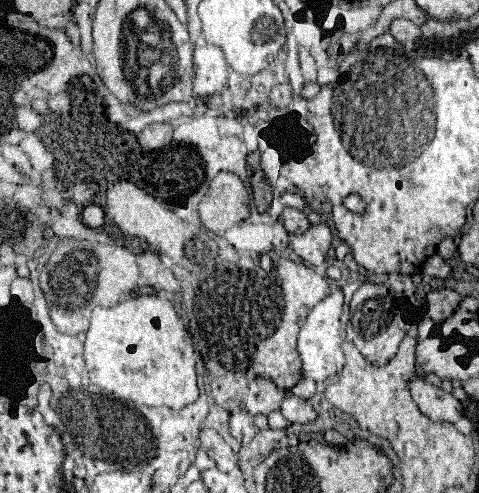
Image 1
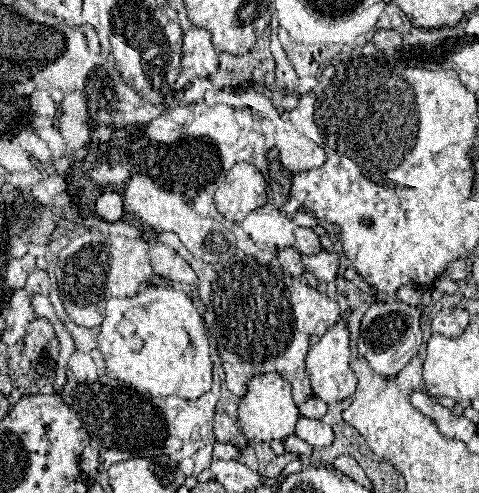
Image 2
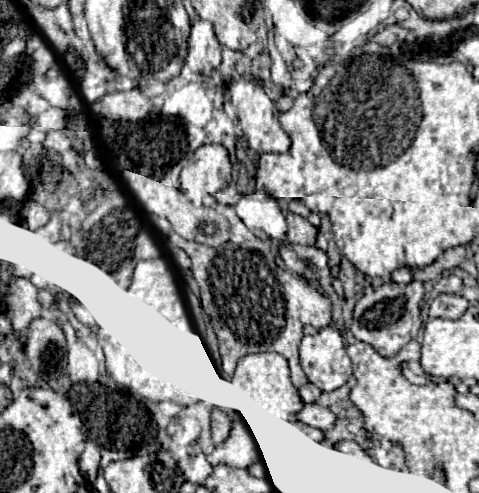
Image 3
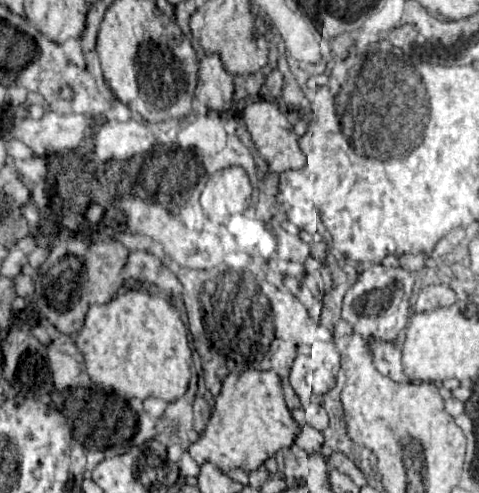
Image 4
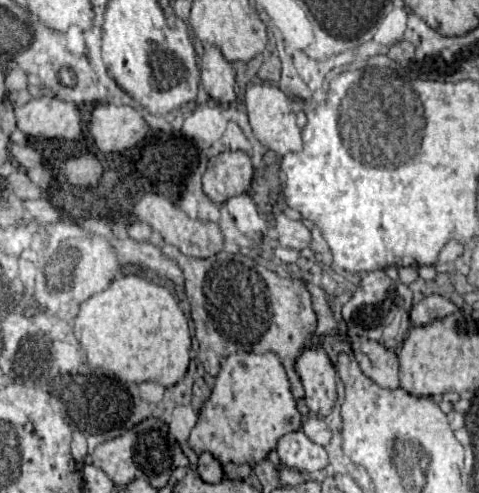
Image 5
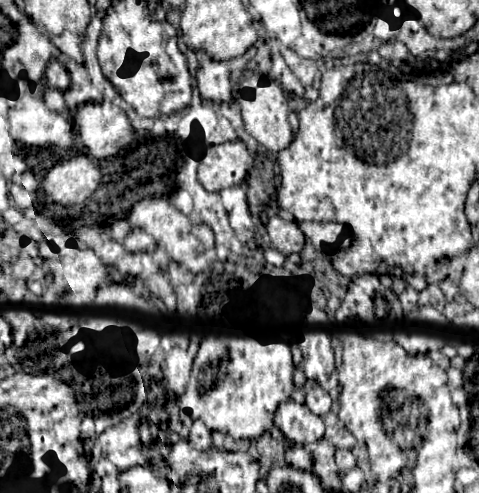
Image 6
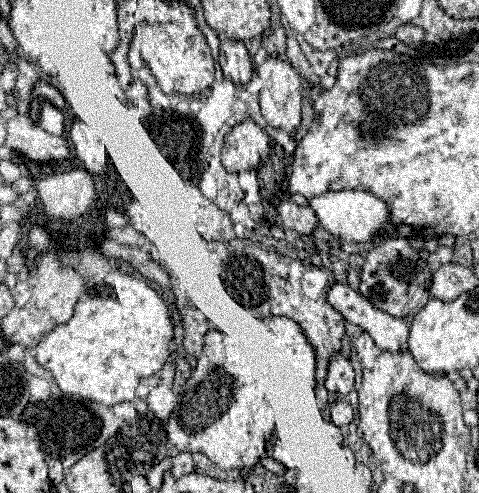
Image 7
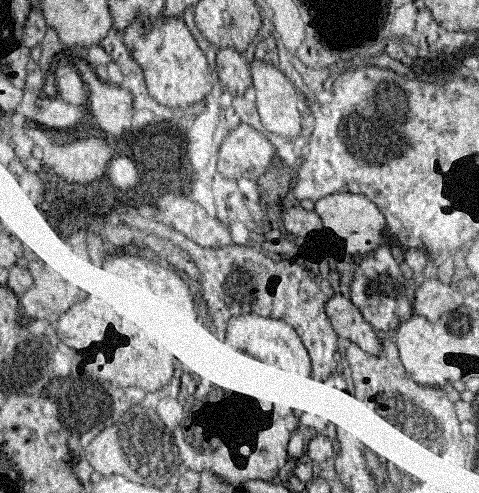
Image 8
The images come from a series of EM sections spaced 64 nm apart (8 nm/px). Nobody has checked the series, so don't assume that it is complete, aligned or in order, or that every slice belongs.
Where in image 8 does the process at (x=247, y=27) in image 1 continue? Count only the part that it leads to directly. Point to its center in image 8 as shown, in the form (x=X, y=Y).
(x=228, y=17)

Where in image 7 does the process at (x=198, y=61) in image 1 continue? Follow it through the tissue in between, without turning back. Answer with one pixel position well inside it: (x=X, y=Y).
(x=234, y=60)

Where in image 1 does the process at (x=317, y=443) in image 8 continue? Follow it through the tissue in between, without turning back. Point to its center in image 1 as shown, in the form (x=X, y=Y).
(x=298, y=411)

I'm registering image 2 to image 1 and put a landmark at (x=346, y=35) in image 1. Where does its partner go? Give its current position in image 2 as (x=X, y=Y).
(x=329, y=43)

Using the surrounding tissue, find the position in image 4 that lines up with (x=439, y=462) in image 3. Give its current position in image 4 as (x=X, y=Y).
(x=418, y=470)

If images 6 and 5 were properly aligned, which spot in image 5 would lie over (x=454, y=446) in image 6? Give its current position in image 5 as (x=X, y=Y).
(x=458, y=482)

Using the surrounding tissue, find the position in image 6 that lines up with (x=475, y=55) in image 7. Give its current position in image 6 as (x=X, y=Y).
(x=455, y=77)

